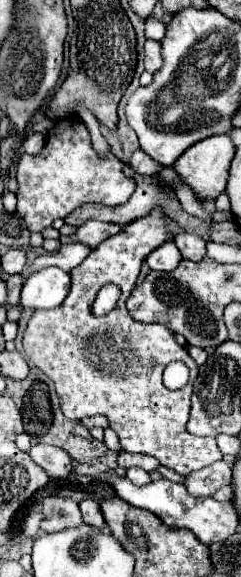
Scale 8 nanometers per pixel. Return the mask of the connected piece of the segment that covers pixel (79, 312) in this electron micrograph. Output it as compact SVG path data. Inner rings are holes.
M155 207L147 217L141 217L135 223L133 221L127 223L121 229L121 233L111 235L97 249L93 249L87 255L87 259L71 271L73 285L71 285L71 293L65 297L65 301L57 309L37 309L33 313L33 317L27 323L25 335L23 335L23 349L25 349L27 357L31 359L31 363L37 369L41 369L55 383L57 395L61 399L61 411L65 417L83 419L83 417L91 417L91 415L105 415L109 419L111 429L119 435L123 451L157 457L161 465L177 471L179 475L189 475L191 471L207 467L223 457L215 439L195 437L195 435L187 433L187 429L185 429L189 409L191 409L191 387L197 379L199 367L189 357L187 349L175 341L175 335L165 325L139 323L127 313L127 307L125 307L125 301L131 295L131 289L135 287L137 275L139 275L141 265L147 259L147 255L153 249L161 247L165 241L173 239L171 233L167 233L169 219L171 217L165 215L165 211L161 207ZM107 283L117 285L121 289L121 297L113 311L109 311L105 317L95 317L91 311L93 301L95 301L99 289L105 287ZM171 361L183 361L191 371L187 387L183 387L179 391L169 391L161 381L163 369Z

